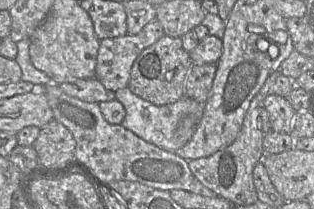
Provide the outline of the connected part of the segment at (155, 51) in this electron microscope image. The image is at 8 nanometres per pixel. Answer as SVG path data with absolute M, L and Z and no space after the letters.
M163 35L135 59L127 87L152 104L174 103L184 96L185 80L192 64L189 53L183 49L181 38Z

